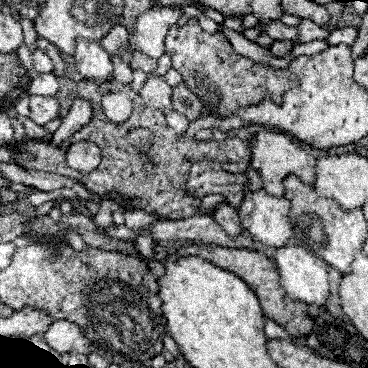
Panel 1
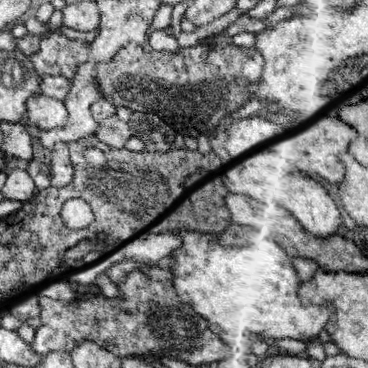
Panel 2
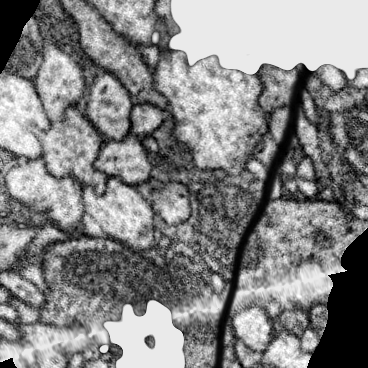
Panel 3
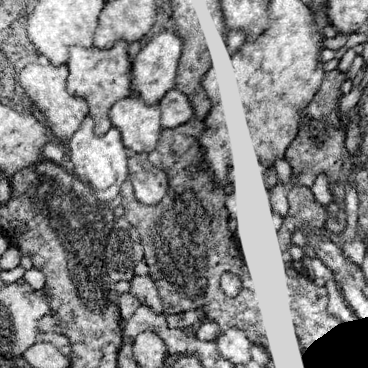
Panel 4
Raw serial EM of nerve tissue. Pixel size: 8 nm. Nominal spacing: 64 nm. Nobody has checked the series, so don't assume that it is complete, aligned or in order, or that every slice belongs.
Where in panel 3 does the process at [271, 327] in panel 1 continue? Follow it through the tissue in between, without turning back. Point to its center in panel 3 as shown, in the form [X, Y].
[150, 53]

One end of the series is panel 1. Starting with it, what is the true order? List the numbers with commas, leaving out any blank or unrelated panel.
1, 2, 4, 3

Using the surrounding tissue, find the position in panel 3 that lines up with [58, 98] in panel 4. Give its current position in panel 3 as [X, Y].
[45, 184]

